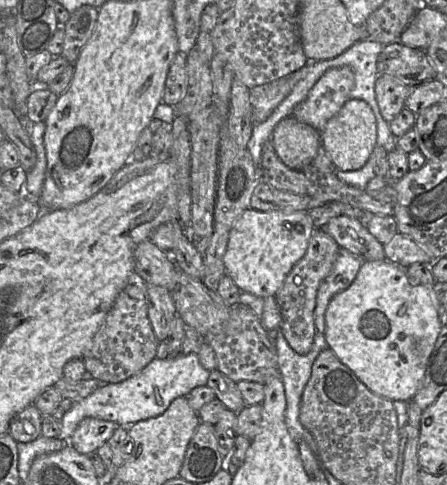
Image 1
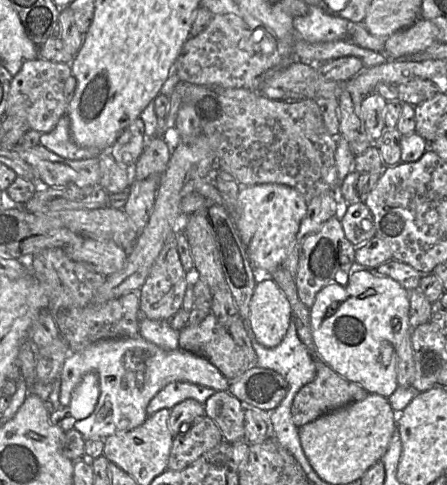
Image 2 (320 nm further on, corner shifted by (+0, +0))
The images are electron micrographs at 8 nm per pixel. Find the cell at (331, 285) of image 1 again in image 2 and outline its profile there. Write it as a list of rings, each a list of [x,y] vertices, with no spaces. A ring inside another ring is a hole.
[[[336,216],[324,222],[317,232],[304,238],[295,275],[295,284],[300,300],[308,308],[314,304],[318,291],[331,281],[335,281],[339,270],[351,272],[350,269],[355,263],[355,248],[346,238],[341,220]]]

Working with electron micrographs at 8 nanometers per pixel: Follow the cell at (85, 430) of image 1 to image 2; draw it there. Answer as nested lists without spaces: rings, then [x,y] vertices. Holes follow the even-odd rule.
[[[140,335],[134,338],[106,339],[80,352],[69,353],[65,359],[60,373],[59,396],[64,408],[69,407],[72,392],[89,372],[95,372],[99,377],[100,395],[91,415],[77,420],[73,426],[85,440],[104,440],[137,428],[148,418],[146,409],[151,399],[172,382],[190,382],[215,391],[227,391],[230,384],[207,359],[180,348],[166,350]]]

